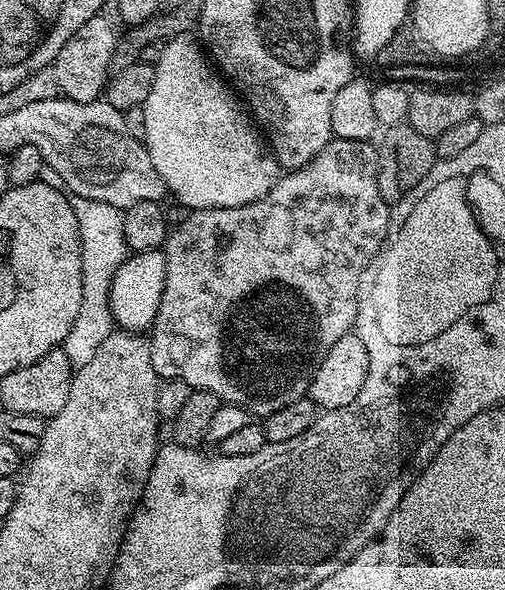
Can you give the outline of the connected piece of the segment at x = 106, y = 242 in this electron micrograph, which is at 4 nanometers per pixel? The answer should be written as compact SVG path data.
M72 196L70 202L79 224L81 311L77 311L77 319L73 319L73 327L69 327L69 335L65 335L61 348L71 366L78 367L89 363L89 359L93 359L93 355L101 351L101 343L105 343L105 339L113 331L109 287L113 283L117 267L121 267L121 263L127 260L129 250L123 234L121 210L109 203L97 203L97 199Z

